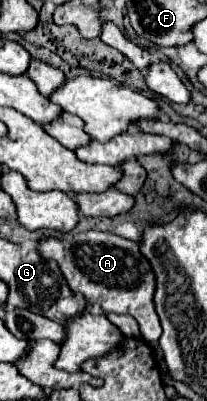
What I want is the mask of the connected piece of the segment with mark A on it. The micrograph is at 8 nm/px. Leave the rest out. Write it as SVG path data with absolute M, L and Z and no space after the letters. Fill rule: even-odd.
M82 232L66 240L46 238L40 242L40 254L46 260L54 260L74 294L82 294L88 304L98 302L102 310L114 314L132 316L142 330L146 342L156 342L162 334L158 314L154 310L154 288L156 276L150 262L142 256L140 244L126 240L112 232Z

